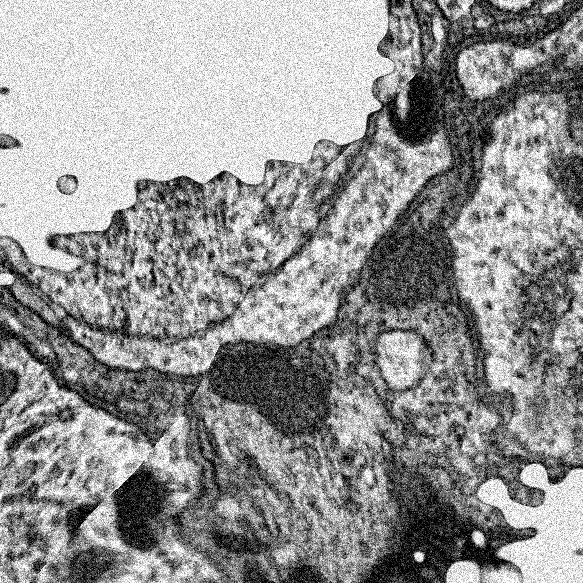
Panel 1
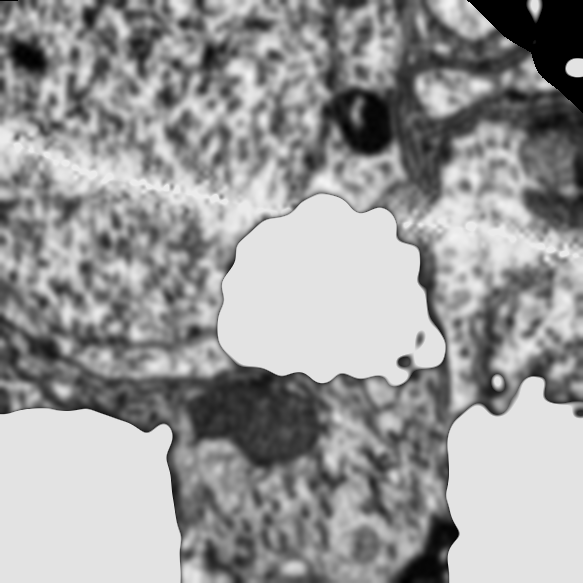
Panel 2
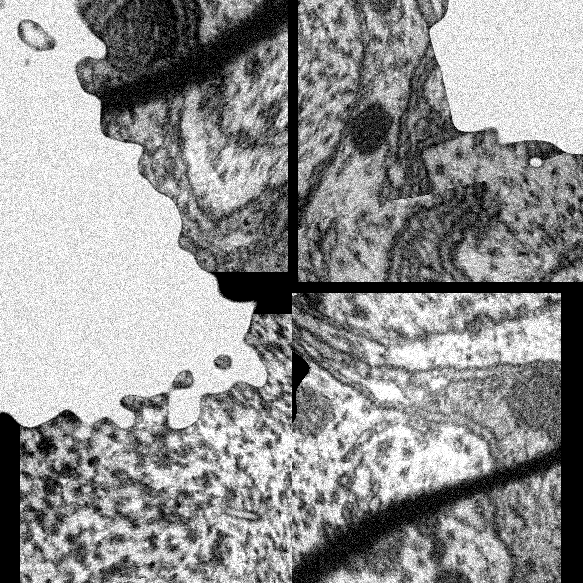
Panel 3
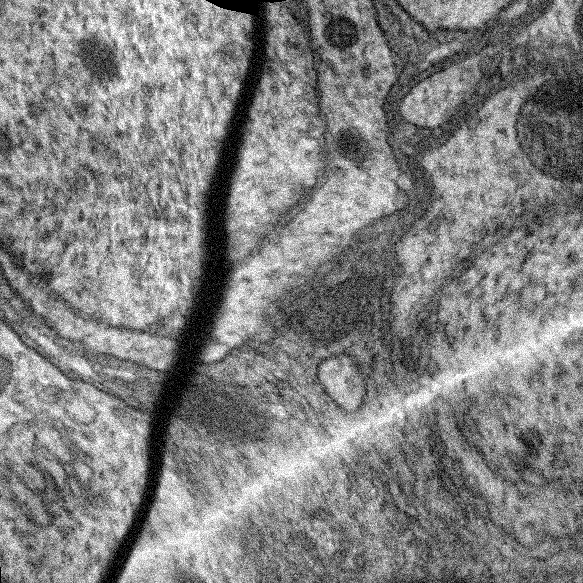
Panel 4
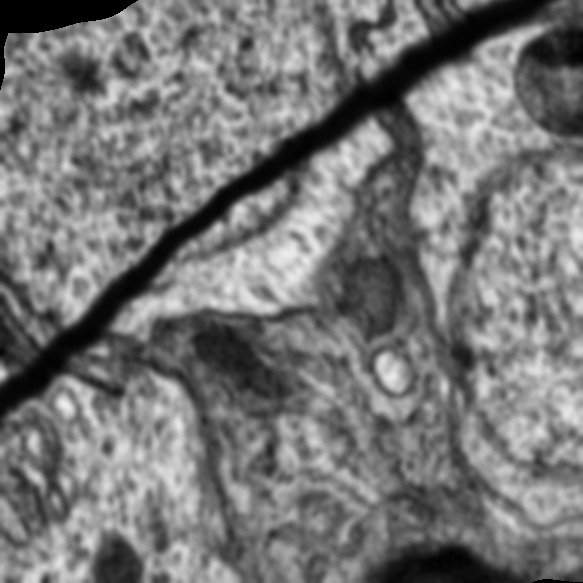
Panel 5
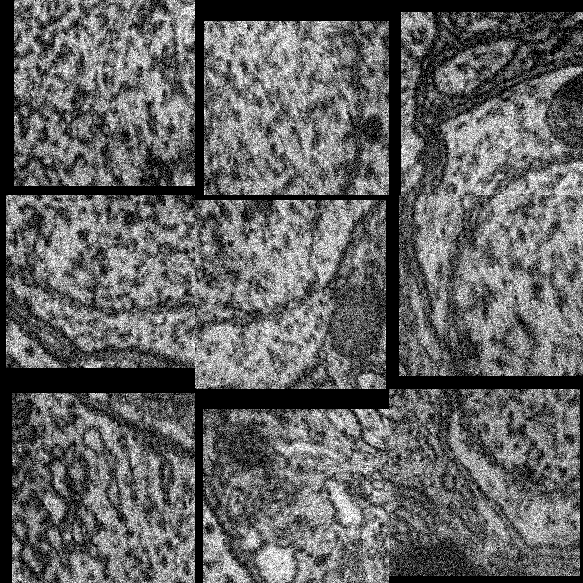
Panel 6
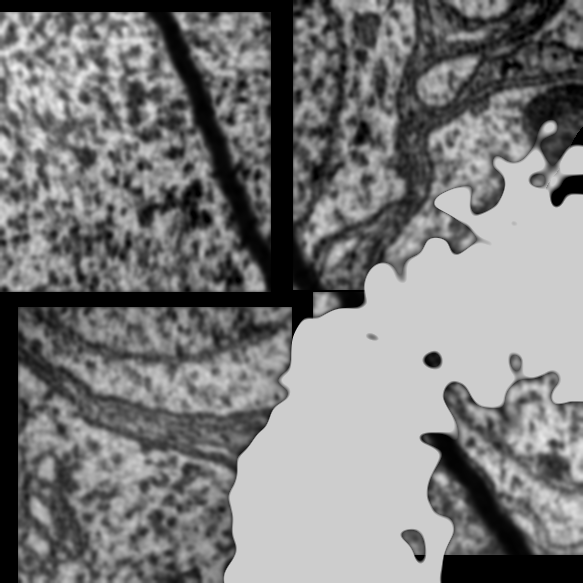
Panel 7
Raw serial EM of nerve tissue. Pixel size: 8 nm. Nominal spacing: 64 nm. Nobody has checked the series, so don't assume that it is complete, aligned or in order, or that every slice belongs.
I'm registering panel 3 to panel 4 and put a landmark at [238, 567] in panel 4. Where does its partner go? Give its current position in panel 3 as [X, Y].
[504, 565]

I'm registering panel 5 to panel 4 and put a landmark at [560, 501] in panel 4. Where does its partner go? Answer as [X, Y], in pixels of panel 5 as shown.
[571, 478]

